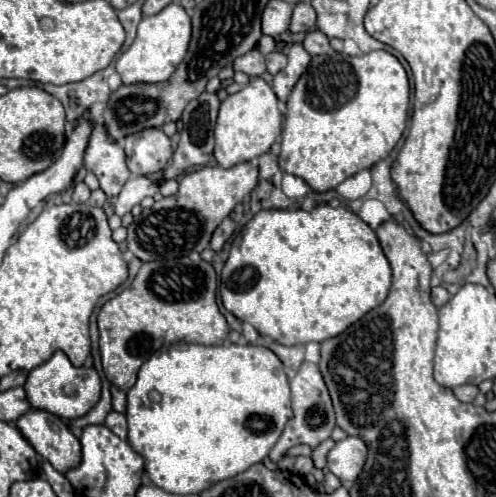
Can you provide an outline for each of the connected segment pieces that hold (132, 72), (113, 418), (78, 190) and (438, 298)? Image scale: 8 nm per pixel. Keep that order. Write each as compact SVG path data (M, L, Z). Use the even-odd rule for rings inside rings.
M171 2L165 6L159 14L145 16L139 22L137 36L133 44L117 58L117 72L125 84L137 84L137 82L163 82L167 80L177 64L185 58L187 46L191 40L191 18L187 12L177 4Z
M111 412L105 420L105 426L117 434L121 440L127 438L127 420L125 420L125 414L119 414L119 412Z
M77 182L75 188L73 188L73 202L85 204L89 200L89 196L91 196L91 190L83 182Z
M441 286L431 288L431 300L433 300L433 304L435 304L437 308L443 308L449 298L451 298L451 296L449 296L449 292L447 292L445 288L441 288Z

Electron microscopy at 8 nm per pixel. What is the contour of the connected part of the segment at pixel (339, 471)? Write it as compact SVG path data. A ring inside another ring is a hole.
M347 436L345 440L335 442L333 450L327 456L327 468L341 480L355 480L365 464L367 446L357 436Z

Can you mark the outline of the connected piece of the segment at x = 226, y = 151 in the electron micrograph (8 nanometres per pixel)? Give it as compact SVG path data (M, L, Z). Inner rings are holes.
M251 78L247 86L221 102L215 126L215 160L223 168L233 168L259 158L261 154L269 152L271 144L281 134L281 124L283 116L279 112L279 100L275 92L263 78Z

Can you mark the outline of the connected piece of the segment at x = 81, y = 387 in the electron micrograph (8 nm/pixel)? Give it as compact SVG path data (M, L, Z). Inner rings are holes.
M57 350L47 362L29 372L25 382L25 392L33 410L45 410L59 418L73 420L85 416L85 412L89 412L93 404L99 400L101 380L93 368L83 368L83 366L75 368L69 362L69 358L61 350Z

